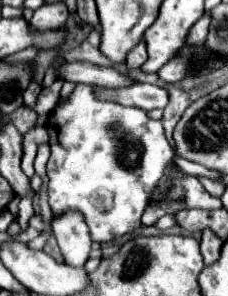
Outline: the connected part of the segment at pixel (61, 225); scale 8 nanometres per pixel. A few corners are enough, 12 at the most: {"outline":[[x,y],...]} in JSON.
{"outline":[[77,212],[53,220],[65,264],[83,268],[91,238]]}

